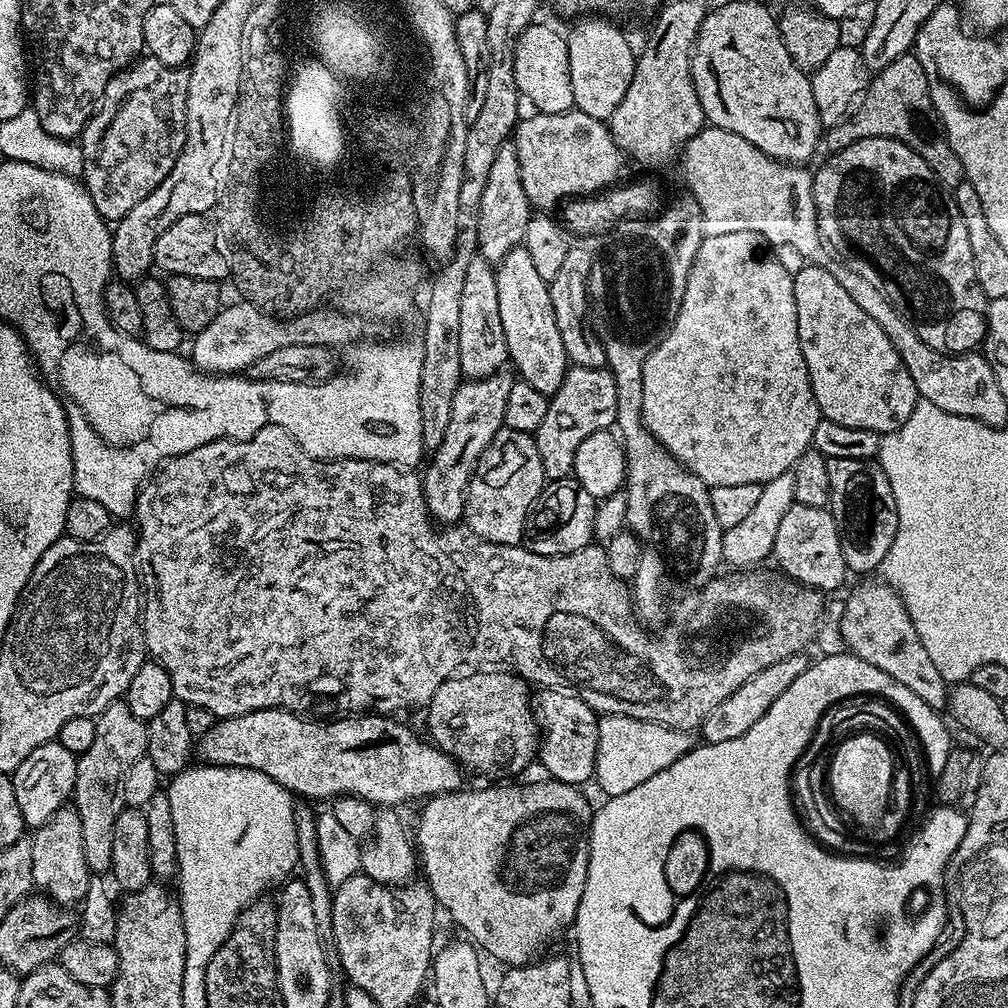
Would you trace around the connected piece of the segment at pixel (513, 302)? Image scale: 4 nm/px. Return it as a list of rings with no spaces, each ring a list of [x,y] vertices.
[[[523,246],[512,248],[510,254],[495,265],[495,270],[498,311],[502,318],[502,334],[506,334],[506,350],[511,367],[518,373],[519,379],[530,382],[534,390],[550,398],[558,386],[562,386],[570,361],[566,346],[562,346],[562,334],[558,334],[558,321],[554,319],[548,281],[538,274],[534,261],[530,259],[530,250]]]

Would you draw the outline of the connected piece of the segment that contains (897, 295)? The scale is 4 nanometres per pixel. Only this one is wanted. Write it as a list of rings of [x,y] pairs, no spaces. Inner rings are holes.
[[[862,138],[861,140],[855,140],[850,146],[846,146],[841,152],[831,153],[827,157],[829,160],[821,166],[820,169],[815,169],[814,175],[812,177],[812,193],[814,194],[814,206],[816,207],[816,221],[820,227],[820,235],[828,238],[832,236],[837,236],[840,240],[845,240],[852,248],[857,248],[860,252],[868,252],[872,248],[872,252],[876,257],[874,257],[874,263],[877,270],[880,271],[880,277],[884,283],[884,292],[890,298],[890,302],[898,309],[899,312],[904,313],[904,319],[912,325],[912,329],[918,334],[918,338],[922,338],[922,342],[926,342],[926,346],[930,346],[934,350],[939,352],[946,352],[949,354],[968,354],[973,350],[979,349],[984,342],[984,335],[988,332],[988,302],[987,296],[982,294],[982,286],[978,286],[978,274],[974,274],[974,254],[970,250],[970,238],[966,234],[966,222],[962,222],[962,214],[958,214],[958,206],[949,196],[949,193],[945,189],[941,188],[940,184],[934,178],[934,174],[930,170],[930,166],[926,166],[926,162],[922,162],[922,158],[918,158],[918,154],[914,154],[914,150],[910,150],[910,146],[906,146],[902,142],[898,142],[894,138]]]

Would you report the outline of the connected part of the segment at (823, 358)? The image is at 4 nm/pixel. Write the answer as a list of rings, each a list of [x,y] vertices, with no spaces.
[[[811,262],[792,277],[794,282],[794,307],[798,310],[798,342],[802,346],[802,358],[806,358],[806,370],[814,390],[814,398],[820,407],[821,417],[840,426],[854,426],[871,432],[893,432],[910,418],[918,399],[914,378],[900,360],[898,350],[886,338],[886,330],[846,294],[842,282],[830,274],[827,267]]]

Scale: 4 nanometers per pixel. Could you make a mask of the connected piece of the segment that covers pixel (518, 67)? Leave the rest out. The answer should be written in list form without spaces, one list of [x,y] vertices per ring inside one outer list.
[[[533,22],[516,40],[515,81],[521,95],[542,113],[564,113],[573,109],[569,72],[569,48],[565,35],[541,22]]]

